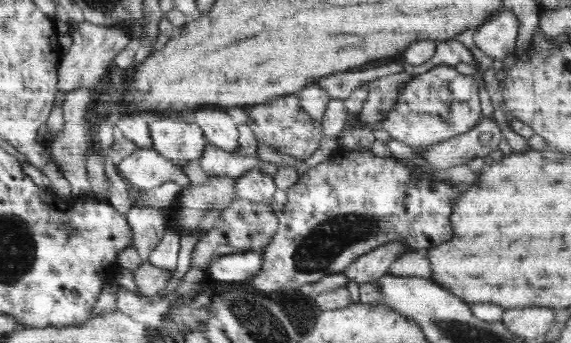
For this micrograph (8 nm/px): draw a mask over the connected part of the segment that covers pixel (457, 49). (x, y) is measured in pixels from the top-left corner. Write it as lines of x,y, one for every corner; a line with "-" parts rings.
439,43
436,45
436,54
434,54
426,63
422,65
410,65
406,64
403,67
403,71
407,74
421,74
428,71
436,65
444,64
446,66
455,67
458,63
466,63
470,67
473,67
476,71
475,75
480,80
480,71
478,71
478,64
476,61
471,60
471,53
468,48
458,43

